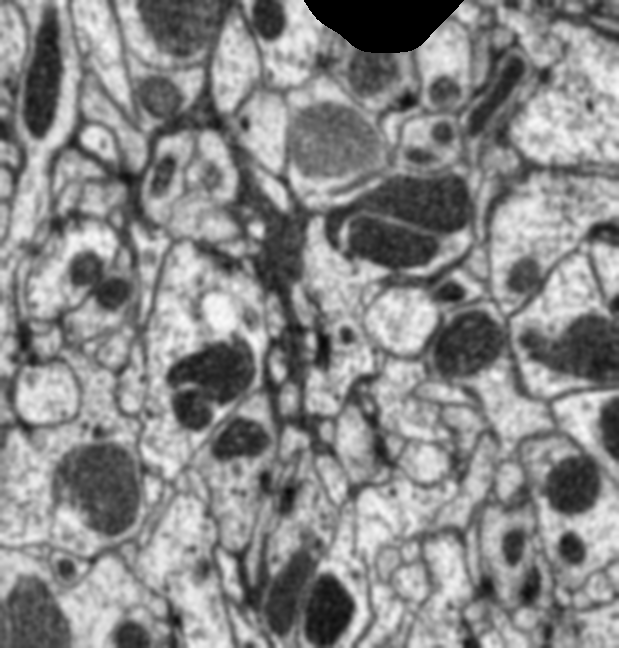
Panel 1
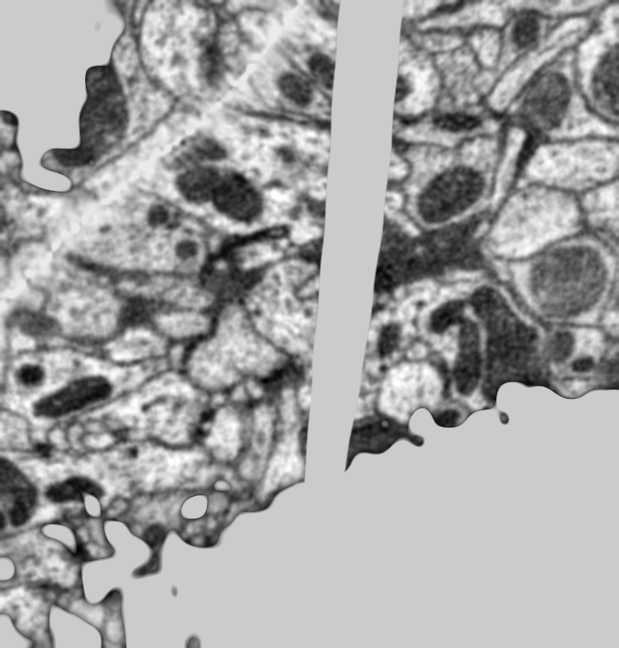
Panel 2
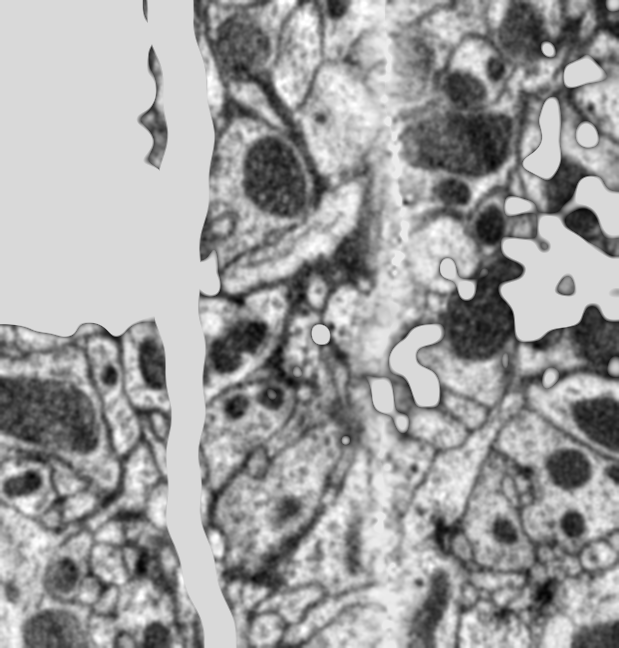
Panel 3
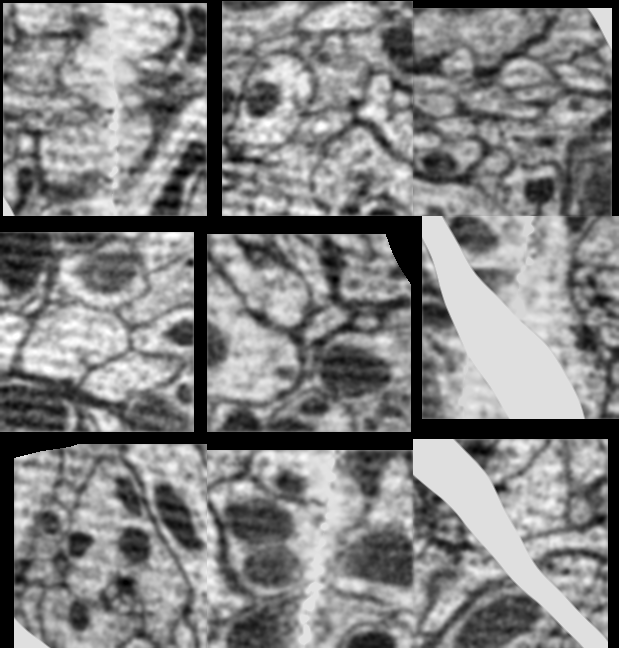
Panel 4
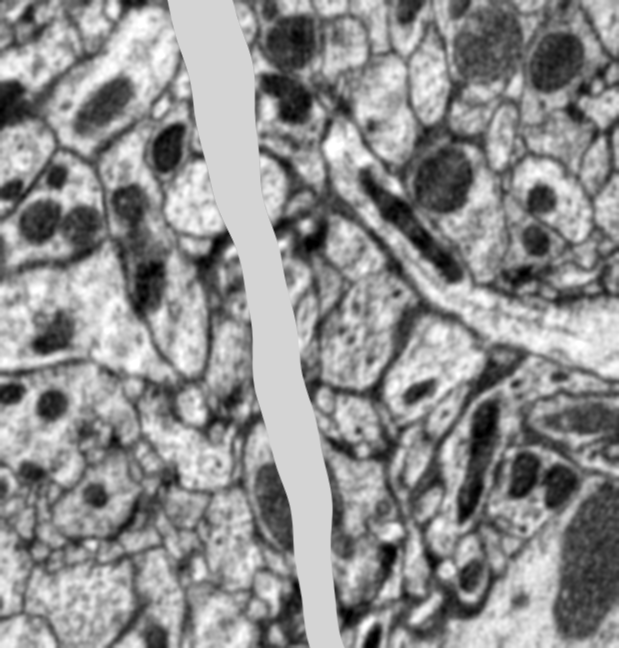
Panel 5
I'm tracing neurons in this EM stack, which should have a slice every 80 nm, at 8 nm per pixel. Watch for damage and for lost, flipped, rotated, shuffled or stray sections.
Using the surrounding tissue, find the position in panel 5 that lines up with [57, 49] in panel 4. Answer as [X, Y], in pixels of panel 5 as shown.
[215, 332]

